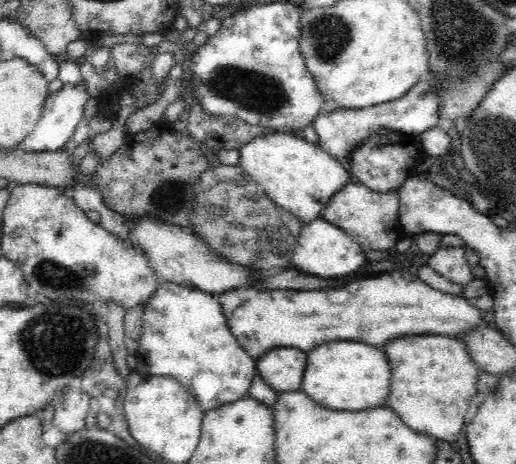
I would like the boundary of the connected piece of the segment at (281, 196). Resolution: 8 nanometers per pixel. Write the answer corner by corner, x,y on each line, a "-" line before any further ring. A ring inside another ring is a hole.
265,133
245,144
239,153
242,170
258,183
270,200
298,217
302,224
322,219
330,199
351,180
351,175
334,157
294,133

